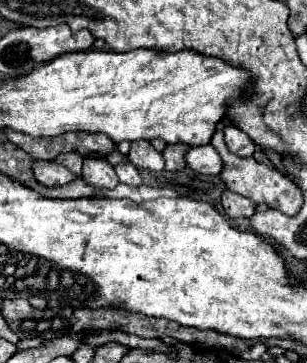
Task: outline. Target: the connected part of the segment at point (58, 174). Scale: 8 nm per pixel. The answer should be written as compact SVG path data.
M33 161L33 173L41 185L65 185L75 179L69 169L55 161Z

